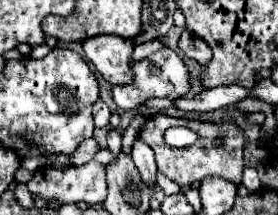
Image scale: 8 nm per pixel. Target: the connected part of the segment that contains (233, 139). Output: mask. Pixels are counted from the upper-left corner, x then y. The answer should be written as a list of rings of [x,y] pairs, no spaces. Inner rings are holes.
[[[156,114],[150,116],[144,126],[140,128],[140,136],[146,144],[150,144],[150,148],[156,154],[156,162],[158,162],[158,170],[168,176],[172,182],[176,182],[178,186],[194,186],[198,182],[202,182],[204,178],[210,176],[218,176],[224,180],[230,180],[234,184],[242,182],[242,172],[244,172],[244,162],[242,162],[242,150],[246,144],[246,136],[244,130],[230,120],[220,120],[220,122],[204,122],[204,120],[190,120],[190,118],[172,118],[166,114]],[[170,126],[186,126],[190,130],[194,130],[196,134],[200,134],[200,142],[186,146],[186,148],[172,148],[164,142],[164,132]],[[216,136],[224,136],[224,146],[216,148],[212,144],[212,140]]]

